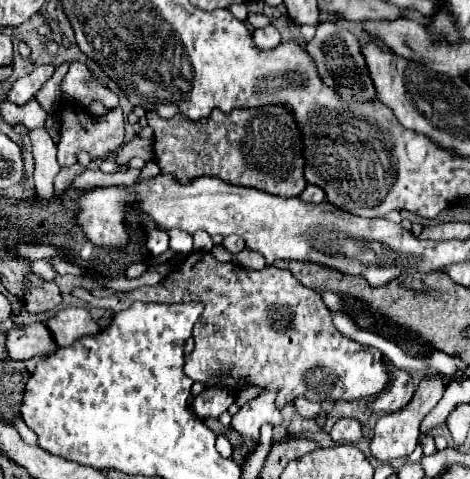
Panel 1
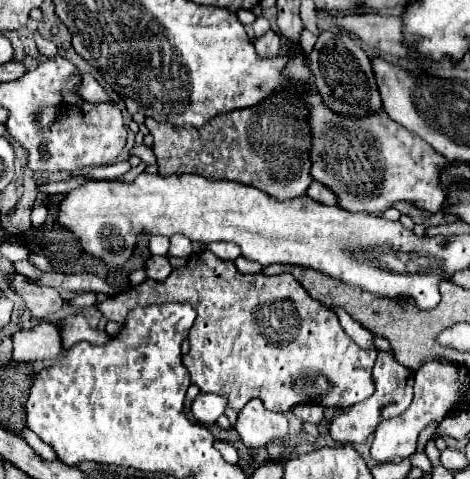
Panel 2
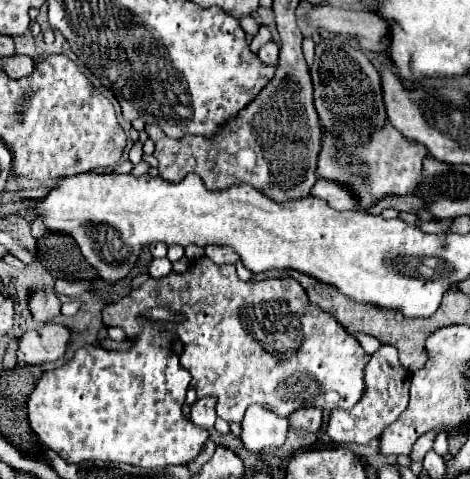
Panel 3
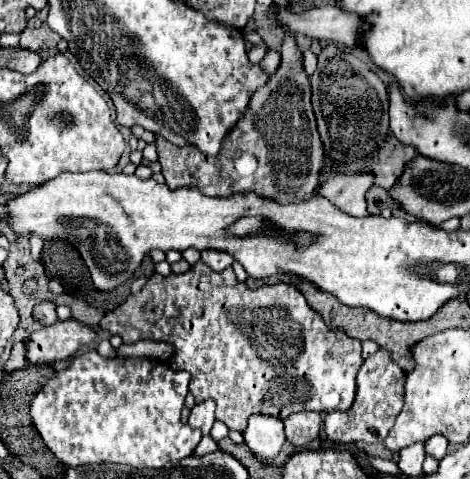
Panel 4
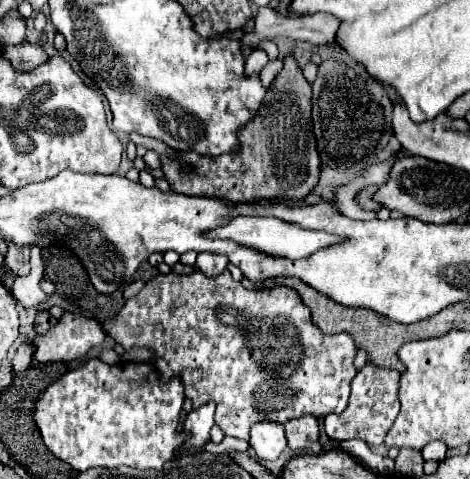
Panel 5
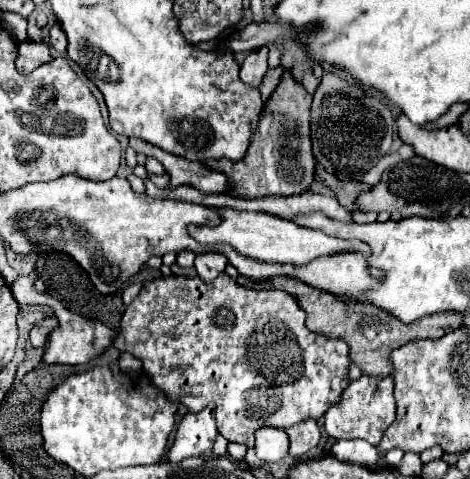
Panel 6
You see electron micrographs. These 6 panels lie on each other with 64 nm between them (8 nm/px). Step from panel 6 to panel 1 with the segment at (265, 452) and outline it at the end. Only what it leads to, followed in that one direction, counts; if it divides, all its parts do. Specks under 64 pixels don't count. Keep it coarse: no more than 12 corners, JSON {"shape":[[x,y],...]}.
{"shape":[[264,392],[232,416],[232,428],[256,440],[260,426],[282,422],[276,392]]}

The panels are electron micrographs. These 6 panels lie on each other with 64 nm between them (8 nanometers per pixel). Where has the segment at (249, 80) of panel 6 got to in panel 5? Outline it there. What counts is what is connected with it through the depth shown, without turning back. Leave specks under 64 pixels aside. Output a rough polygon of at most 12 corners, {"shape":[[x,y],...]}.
{"shape":[[254,48],[246,58],[248,74],[260,72],[268,62],[266,52]]}

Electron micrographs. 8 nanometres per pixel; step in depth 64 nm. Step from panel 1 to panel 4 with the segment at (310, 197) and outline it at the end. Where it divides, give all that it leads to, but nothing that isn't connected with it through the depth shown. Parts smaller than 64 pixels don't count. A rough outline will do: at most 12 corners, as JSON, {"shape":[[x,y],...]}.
{"shape":[[368,174],[332,176],[318,186],[338,210],[368,216]]}

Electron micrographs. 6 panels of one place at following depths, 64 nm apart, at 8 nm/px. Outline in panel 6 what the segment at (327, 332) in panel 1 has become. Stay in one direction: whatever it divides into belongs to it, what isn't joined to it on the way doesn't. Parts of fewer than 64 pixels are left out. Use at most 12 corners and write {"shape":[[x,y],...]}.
{"shape":[[162,276],[114,346],[226,440],[318,420],[350,348],[284,290]]}

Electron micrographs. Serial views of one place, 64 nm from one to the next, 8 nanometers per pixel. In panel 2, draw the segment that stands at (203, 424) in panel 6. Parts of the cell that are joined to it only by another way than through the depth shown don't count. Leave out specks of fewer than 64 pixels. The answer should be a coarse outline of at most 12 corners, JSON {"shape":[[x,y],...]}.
{"shape":[[200,392],[192,414],[202,424],[214,424],[224,414],[224,396]]}

